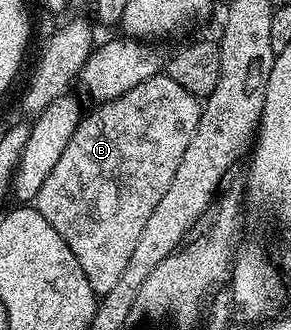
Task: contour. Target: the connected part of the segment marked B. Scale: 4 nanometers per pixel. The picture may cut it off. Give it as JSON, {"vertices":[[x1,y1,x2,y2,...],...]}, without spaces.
{"vertices":[[164,75,147,79,123,96,98,104,90,113,88,110,75,135,71,135,71,143,67,143,63,155,59,155,59,163,51,167,51,175,47,175,43,187,39,187,35,208,63,235,63,243,67,243,75,259,79,259,79,267,83,267,83,275,87,275,87,283,91,283,94,293,104,295,111,291,119,275,123,275,123,267,127,267,135,243,139,243,139,235,143,235,143,226,151,219,167,187,171,187,171,178,183,160,183,151,187,151,195,127,199,127,201,106,199,98,179,87,175,79]]}

